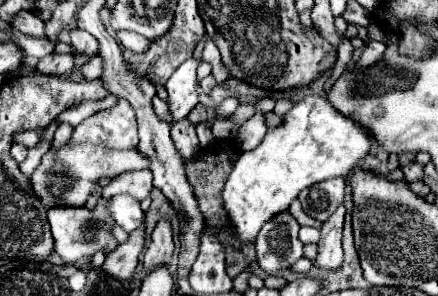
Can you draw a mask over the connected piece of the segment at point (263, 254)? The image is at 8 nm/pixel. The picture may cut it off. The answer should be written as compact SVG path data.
M288 210L272 216L272 220L264 224L256 238L256 254L262 270L278 272L302 258L304 244L298 240L298 230L300 224Z

